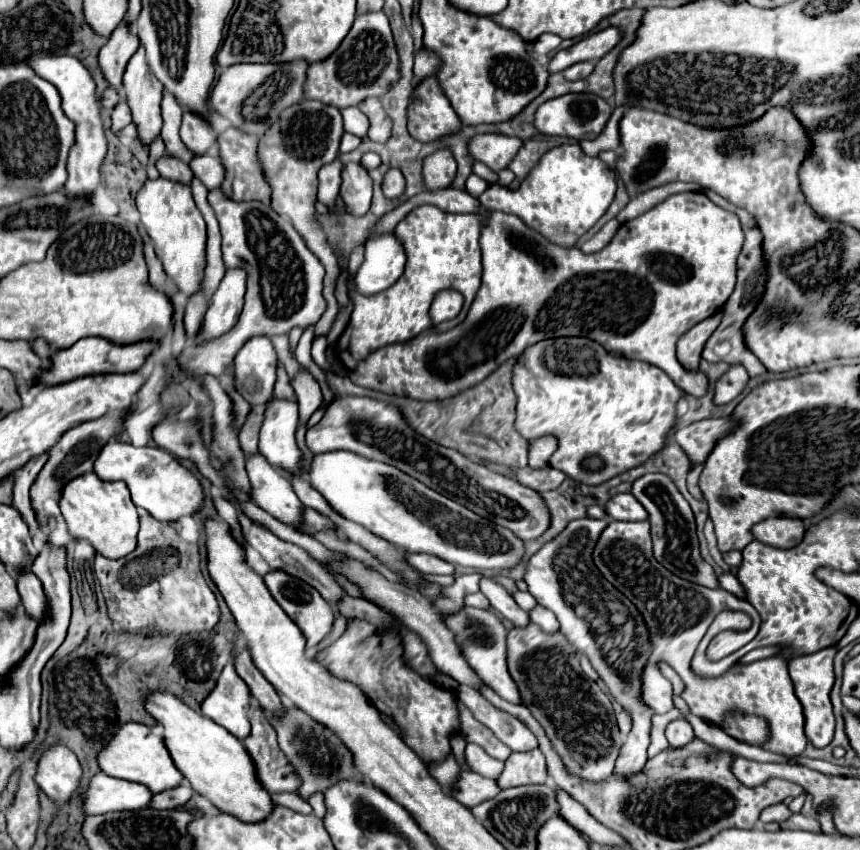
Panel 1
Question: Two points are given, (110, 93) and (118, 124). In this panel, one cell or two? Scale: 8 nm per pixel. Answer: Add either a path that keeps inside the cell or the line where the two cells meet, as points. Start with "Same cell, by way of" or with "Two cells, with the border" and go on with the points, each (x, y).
Two cells, with the border (111, 113), (113, 111), (113, 108), (115, 108), (115, 106), (119, 102), (122, 102), (124, 99)

